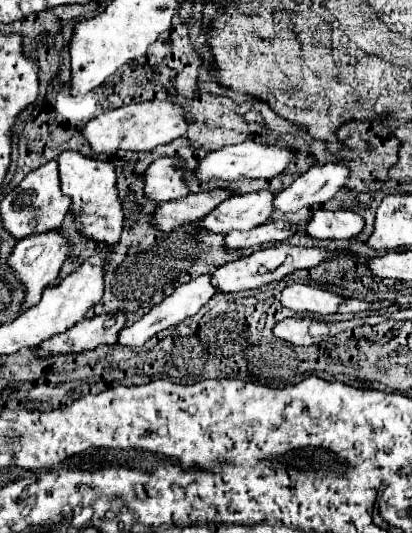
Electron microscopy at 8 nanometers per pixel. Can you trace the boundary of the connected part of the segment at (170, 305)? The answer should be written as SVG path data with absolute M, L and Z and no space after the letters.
M209 274L199 276L199 278L195 278L195 280L187 282L187 284L181 284L181 286L179 286L171 296L167 296L161 304L153 306L153 310L149 310L149 314L145 314L139 322L135 322L135 324L131 324L131 326L125 326L125 328L121 330L119 344L123 344L123 346L143 346L153 334L157 334L157 332L161 332L161 330L165 330L165 328L171 328L171 326L183 322L185 318L195 316L195 314L201 310L201 306L203 306L215 292L217 292L217 290L213 290L211 276L209 276Z

